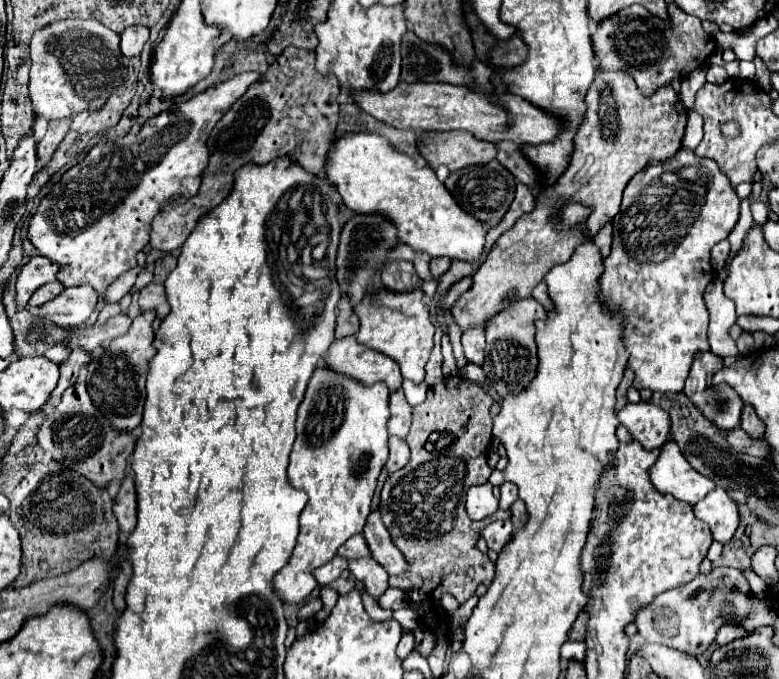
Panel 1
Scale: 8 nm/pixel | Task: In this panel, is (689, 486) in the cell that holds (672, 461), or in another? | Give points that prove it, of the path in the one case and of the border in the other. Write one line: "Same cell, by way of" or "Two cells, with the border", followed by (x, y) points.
Same cell, by way of (667, 472), (683, 488)

